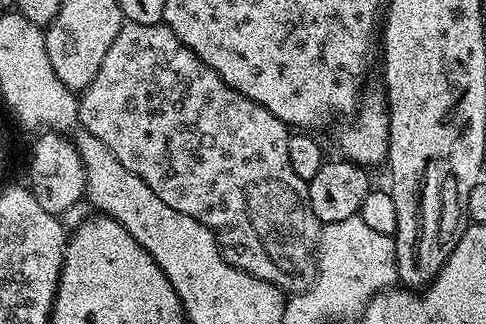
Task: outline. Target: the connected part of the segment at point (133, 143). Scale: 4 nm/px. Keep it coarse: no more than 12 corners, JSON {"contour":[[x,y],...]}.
{"contour":[[164,23],[123,24],[78,123],[232,267],[300,293],[291,130]]}

